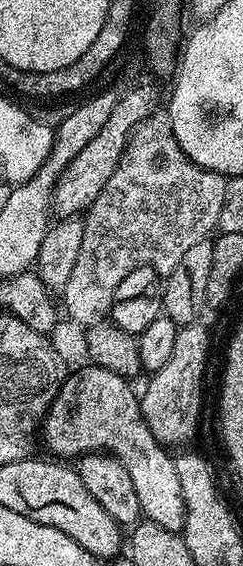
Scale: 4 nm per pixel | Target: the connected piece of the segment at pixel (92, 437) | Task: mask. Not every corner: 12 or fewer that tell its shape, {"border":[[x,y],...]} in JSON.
{"border":[[89,363],[39,426],[57,459],[104,451],[127,467],[144,520],[185,527],[170,450],[138,394]]}

